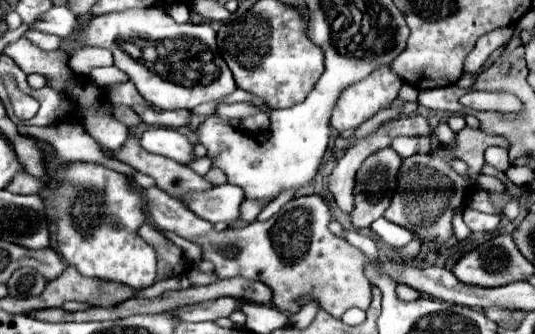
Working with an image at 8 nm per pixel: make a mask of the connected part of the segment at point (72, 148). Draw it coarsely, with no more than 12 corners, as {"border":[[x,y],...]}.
{"border":[[82,124],[18,126],[54,146],[58,162],[98,162],[126,176],[134,168],[106,158]]}

